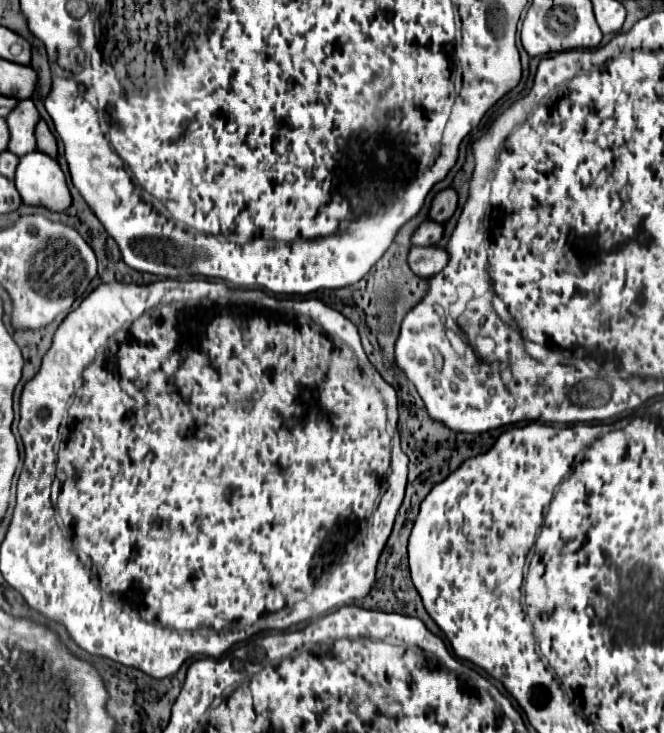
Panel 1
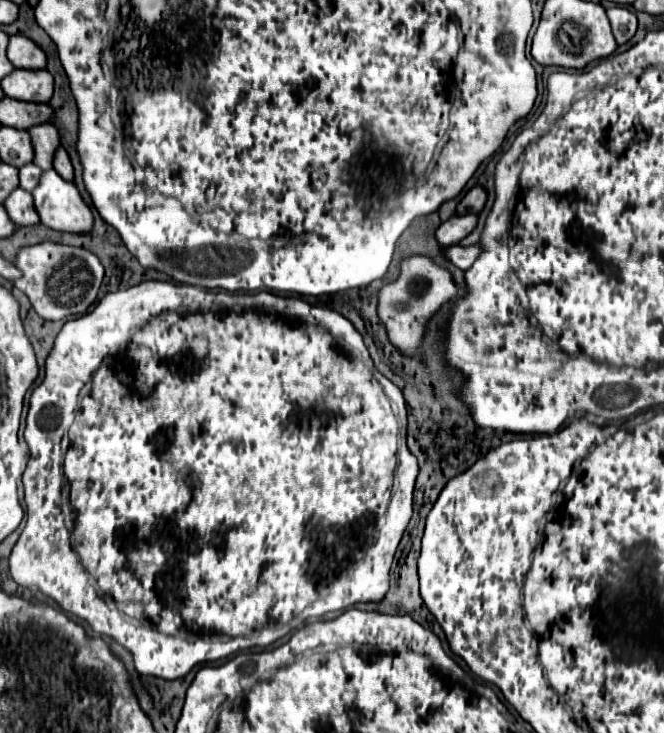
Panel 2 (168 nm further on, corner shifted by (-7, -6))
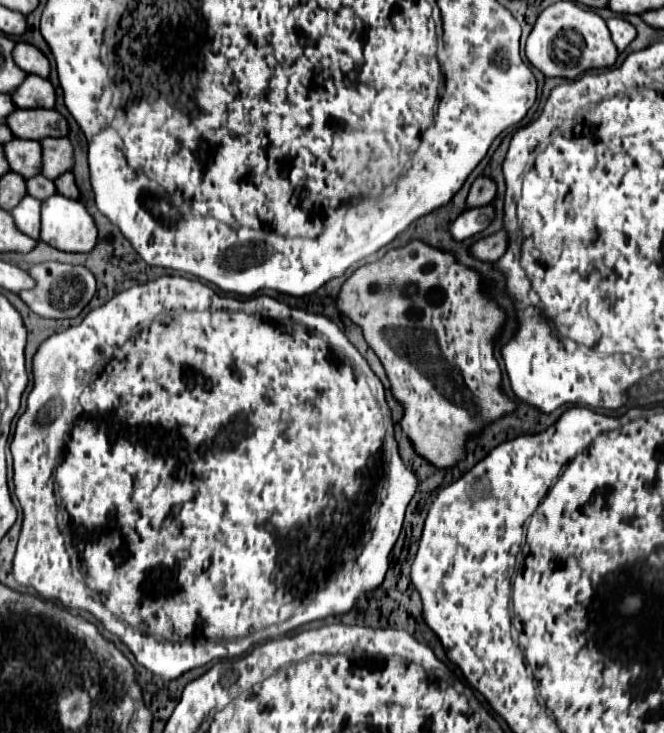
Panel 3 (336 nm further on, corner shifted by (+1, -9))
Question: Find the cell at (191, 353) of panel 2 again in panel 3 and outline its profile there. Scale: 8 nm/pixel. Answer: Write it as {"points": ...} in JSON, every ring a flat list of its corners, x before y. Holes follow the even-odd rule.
{"points":[[159,277,151,283,135,285,93,309,79,325,55,333,41,343,33,357,33,389,27,397,27,411,17,421,11,455,15,495,23,509,23,527,13,561,13,577,17,583,33,587,41,597,59,601,69,609,93,613,107,631,117,635,133,651,137,663,163,679,177,679,213,659,239,657,253,645,283,637,299,625,351,611,359,595,375,589,383,581,389,569,389,553,403,527,405,509,417,491,417,477,403,465,398,452,383,383,333,321,323,315,291,309,263,295,249,299,221,297,213,289,207,289,205,283,185,277],[211,315,217,315,217,319,211,319],[79,389,83,389,81,395],[75,401,79,401,77,407],[71,417,75,417,73,425],[63,437,67,437,65,443],[62,448,63,457,59,457],[127,465,131,465,131,473,127,473],[367,465,369,469,365,469],[127,477,131,477,131,487,123,487],[55,481,63,507,71,515,73,535,69,545,75,547,79,557,83,581,77,581,73,575,71,559,67,557,65,541,57,527],[361,485,363,497,359,495],[371,507,373,523,365,517,365,509]]}

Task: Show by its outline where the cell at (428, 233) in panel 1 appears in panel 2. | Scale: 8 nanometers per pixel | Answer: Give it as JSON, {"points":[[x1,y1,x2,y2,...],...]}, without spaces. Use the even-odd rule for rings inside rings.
{"points":[[467,214,467,216,453,216,447,222,443,222,437,232,435,238,441,246,453,246,459,244,477,224,477,216]]}

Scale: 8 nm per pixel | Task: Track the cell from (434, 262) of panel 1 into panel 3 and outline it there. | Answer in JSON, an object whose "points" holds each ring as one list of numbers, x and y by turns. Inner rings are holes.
{"points":[[499,231,485,239,479,239,471,247,473,257,477,257,481,261,497,261,497,259,501,259,501,255,505,251,507,251,507,231]]}

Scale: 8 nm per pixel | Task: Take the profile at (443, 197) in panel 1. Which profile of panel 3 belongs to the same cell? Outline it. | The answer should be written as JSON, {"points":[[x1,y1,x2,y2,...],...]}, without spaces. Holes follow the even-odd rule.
{"points":[[477,177,471,191,469,191,469,197,467,197,467,207,481,207,481,205,487,205,495,199,495,193,497,193,497,185,491,177]]}

